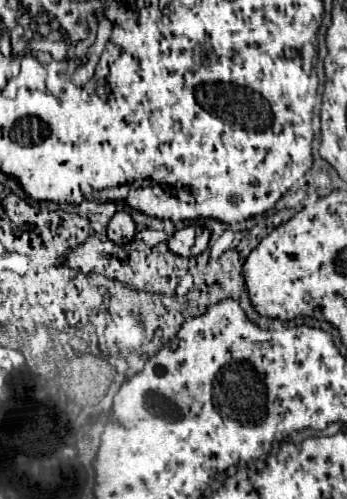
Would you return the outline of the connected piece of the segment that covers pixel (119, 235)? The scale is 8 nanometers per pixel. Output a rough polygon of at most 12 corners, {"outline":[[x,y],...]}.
{"outline":[[125,210],[115,212],[107,236],[115,244],[135,238],[135,222]]}

